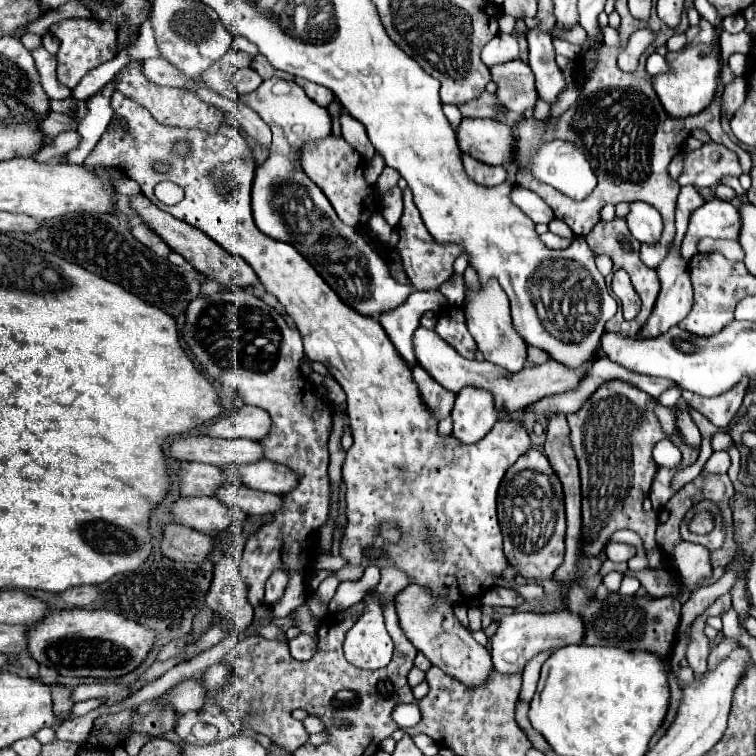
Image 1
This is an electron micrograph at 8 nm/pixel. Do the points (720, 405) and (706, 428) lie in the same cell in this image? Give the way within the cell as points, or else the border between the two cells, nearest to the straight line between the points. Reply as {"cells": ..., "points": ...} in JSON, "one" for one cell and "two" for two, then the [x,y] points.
{"cells":"two","points":[[684,405],[692,406],[696,411],[702,413],[710,423],[720,426]]}

